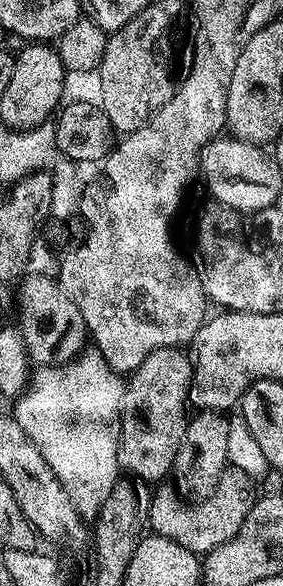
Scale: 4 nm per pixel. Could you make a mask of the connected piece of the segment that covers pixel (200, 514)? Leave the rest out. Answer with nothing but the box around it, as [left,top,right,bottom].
[149,466,255,553]

